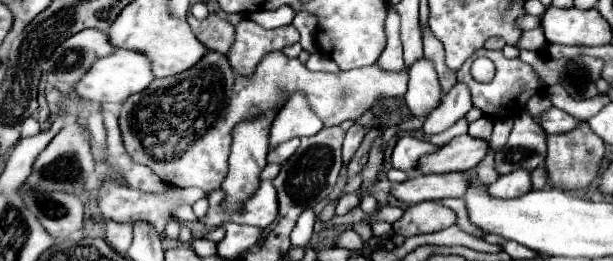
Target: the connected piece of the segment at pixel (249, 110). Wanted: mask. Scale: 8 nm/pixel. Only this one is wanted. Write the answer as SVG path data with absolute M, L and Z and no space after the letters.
M208 52L206 58L202 58L194 68L172 78L154 80L154 84L150 84L146 92L138 92L122 104L120 130L122 130L126 152L136 164L144 164L152 168L152 172L160 176L162 182L178 188L196 186L196 188L202 188L206 194L210 194L218 190L222 180L226 178L232 128L250 116L258 116L266 112L266 108L282 106L296 90L302 90L308 96L312 110L320 116L324 126L334 126L344 120L360 118L366 110L372 108L374 100L380 98L382 94L388 98L402 98L408 90L408 70L404 68L400 72L390 72L380 68L378 64L372 64L372 66L354 68L354 70L336 72L336 74L310 72L308 68L304 68L304 64L298 58L292 60L284 54L270 54L270 56L264 56L264 60L258 64L252 76L244 78L230 68L224 54Z

